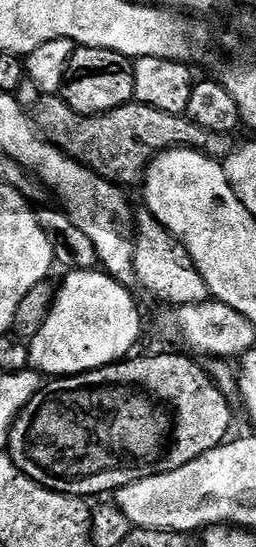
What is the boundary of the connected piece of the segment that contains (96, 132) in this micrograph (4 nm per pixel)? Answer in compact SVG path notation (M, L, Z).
M29 82L23 84L16 95L30 121L44 133L47 140L119 186L141 185L151 162L170 148L197 148L208 156L225 158L236 147L233 135L204 130L185 114L168 114L147 104L131 102L99 116L85 116L72 110L61 95L45 92Z

